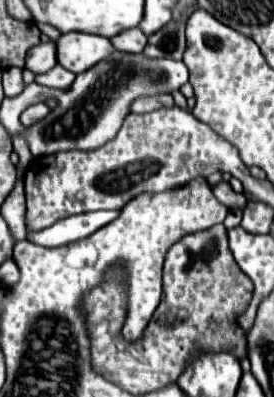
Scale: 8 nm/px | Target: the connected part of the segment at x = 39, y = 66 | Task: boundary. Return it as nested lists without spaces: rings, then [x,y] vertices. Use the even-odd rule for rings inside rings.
[[[53,40],[49,42],[41,42],[35,48],[29,50],[27,54],[27,68],[33,70],[35,74],[47,72],[49,68],[53,68],[57,64],[57,46]]]

